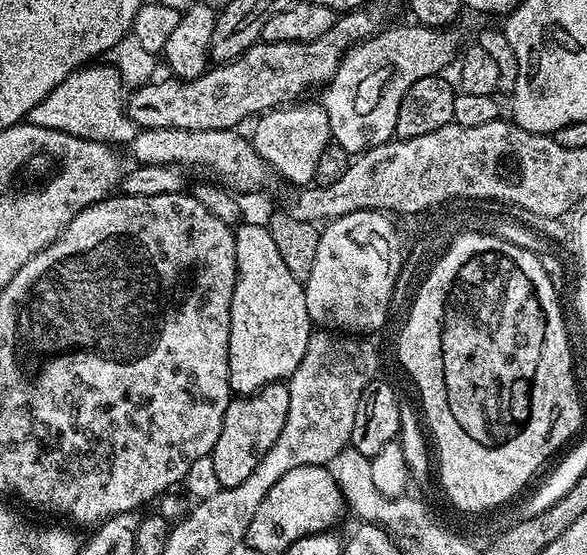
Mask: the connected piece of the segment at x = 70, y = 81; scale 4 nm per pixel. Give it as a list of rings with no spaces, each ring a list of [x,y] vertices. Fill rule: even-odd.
[[[85,65],[78,71],[68,75],[66,81],[59,83],[48,96],[40,101],[28,114],[27,122],[38,125],[42,129],[54,129],[62,133],[70,133],[74,137],[89,139],[95,143],[131,144],[132,139],[138,134],[138,128],[128,116],[128,105],[126,102],[126,84],[115,66],[96,67],[100,65]]]

